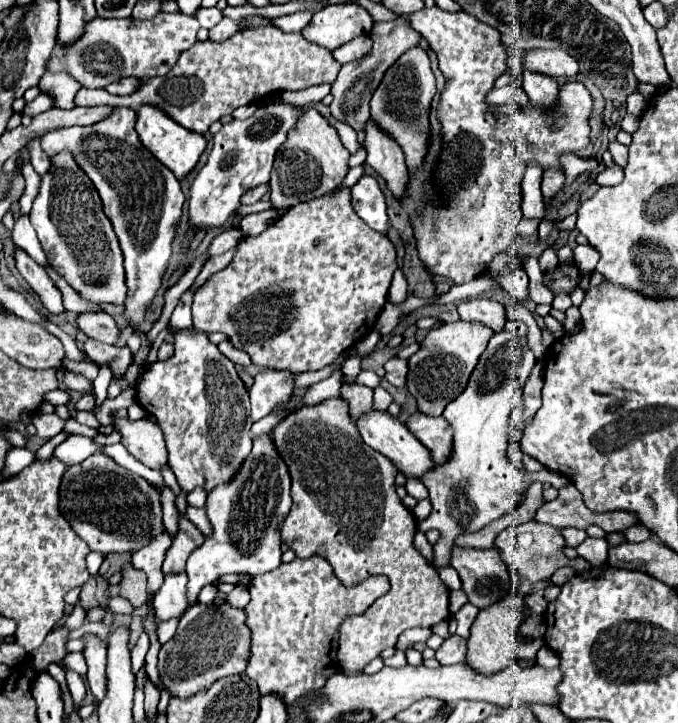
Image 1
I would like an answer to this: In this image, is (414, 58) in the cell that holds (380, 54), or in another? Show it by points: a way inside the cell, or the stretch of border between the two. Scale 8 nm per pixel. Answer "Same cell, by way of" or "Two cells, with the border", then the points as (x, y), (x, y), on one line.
Two cells, with the border (369, 121), (371, 112), (370, 100), (376, 88), (380, 85), (386, 70), (404, 52), (418, 45)

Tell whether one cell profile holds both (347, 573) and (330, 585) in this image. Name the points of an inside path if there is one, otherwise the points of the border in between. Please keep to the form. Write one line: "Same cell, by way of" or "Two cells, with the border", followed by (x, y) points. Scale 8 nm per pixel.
Two cells, with the border (302, 558), (321, 556), (332, 565), (336, 578), (347, 587), (358, 585), (370, 576), (382, 575), (387, 579)

